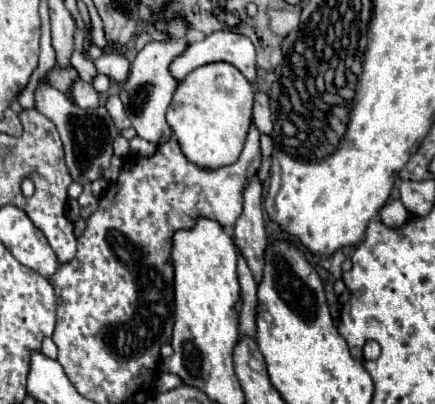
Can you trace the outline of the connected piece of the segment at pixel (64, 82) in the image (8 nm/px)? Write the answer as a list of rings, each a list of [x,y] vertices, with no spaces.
[[[58,66],[48,72],[48,80],[58,90],[68,90],[72,86],[72,68],[70,66]]]

